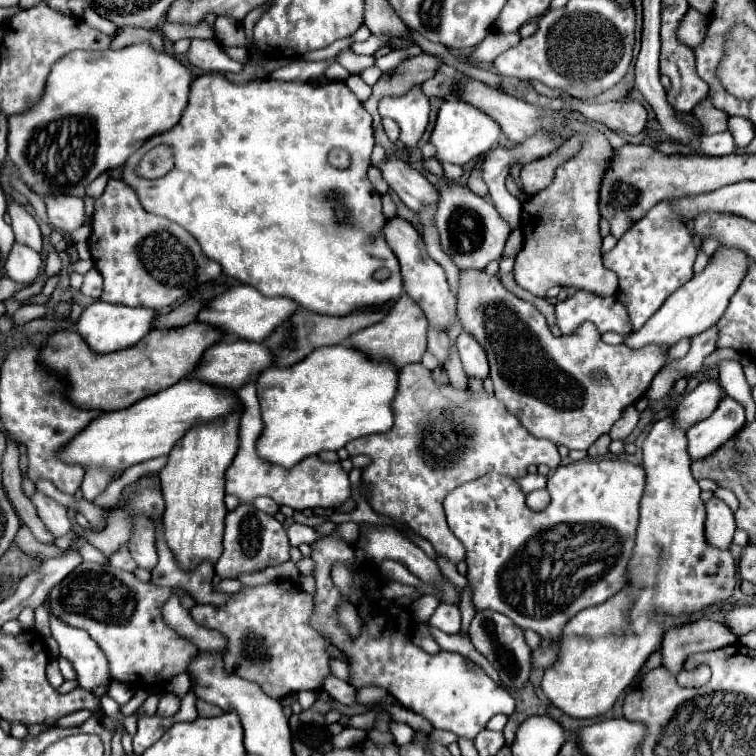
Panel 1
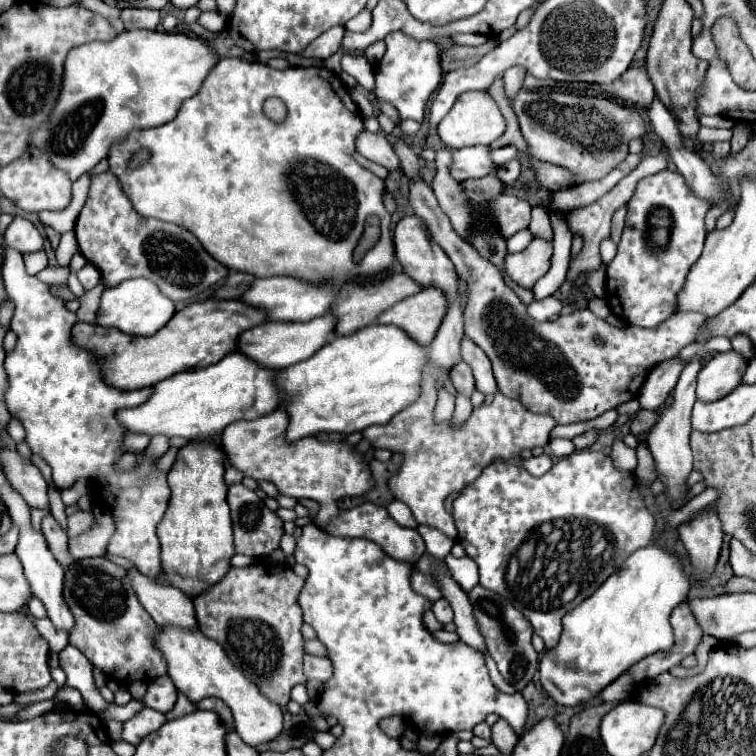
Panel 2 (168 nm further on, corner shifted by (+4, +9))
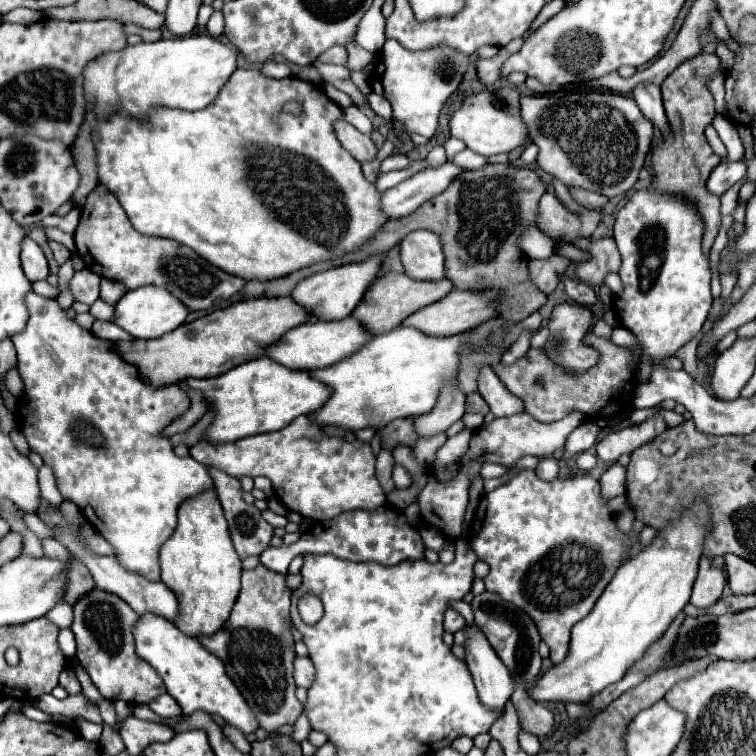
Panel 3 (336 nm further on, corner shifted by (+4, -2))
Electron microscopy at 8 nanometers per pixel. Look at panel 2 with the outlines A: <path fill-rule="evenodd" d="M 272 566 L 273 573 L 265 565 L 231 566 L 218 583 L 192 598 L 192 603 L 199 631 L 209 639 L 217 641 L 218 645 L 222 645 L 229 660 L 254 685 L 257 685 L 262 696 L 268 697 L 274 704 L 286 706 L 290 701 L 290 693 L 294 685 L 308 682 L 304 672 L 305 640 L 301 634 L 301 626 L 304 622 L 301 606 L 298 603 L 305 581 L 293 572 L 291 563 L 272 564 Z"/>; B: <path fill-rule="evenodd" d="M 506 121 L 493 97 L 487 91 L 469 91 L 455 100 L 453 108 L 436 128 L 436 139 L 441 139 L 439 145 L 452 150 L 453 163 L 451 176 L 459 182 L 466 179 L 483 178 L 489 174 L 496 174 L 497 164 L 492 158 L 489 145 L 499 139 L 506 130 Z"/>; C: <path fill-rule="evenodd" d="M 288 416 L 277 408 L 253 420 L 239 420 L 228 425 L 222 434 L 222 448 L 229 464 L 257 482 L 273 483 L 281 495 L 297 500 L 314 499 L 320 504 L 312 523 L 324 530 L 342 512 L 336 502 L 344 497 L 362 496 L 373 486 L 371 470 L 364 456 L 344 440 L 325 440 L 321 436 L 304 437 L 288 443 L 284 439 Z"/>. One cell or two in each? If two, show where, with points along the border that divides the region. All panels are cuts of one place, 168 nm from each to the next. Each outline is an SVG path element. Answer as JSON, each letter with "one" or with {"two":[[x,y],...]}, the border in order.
{"A":"one","B":{"two":[[488,146],[486,144],[475,144],[452,150]]},"C":"one"}

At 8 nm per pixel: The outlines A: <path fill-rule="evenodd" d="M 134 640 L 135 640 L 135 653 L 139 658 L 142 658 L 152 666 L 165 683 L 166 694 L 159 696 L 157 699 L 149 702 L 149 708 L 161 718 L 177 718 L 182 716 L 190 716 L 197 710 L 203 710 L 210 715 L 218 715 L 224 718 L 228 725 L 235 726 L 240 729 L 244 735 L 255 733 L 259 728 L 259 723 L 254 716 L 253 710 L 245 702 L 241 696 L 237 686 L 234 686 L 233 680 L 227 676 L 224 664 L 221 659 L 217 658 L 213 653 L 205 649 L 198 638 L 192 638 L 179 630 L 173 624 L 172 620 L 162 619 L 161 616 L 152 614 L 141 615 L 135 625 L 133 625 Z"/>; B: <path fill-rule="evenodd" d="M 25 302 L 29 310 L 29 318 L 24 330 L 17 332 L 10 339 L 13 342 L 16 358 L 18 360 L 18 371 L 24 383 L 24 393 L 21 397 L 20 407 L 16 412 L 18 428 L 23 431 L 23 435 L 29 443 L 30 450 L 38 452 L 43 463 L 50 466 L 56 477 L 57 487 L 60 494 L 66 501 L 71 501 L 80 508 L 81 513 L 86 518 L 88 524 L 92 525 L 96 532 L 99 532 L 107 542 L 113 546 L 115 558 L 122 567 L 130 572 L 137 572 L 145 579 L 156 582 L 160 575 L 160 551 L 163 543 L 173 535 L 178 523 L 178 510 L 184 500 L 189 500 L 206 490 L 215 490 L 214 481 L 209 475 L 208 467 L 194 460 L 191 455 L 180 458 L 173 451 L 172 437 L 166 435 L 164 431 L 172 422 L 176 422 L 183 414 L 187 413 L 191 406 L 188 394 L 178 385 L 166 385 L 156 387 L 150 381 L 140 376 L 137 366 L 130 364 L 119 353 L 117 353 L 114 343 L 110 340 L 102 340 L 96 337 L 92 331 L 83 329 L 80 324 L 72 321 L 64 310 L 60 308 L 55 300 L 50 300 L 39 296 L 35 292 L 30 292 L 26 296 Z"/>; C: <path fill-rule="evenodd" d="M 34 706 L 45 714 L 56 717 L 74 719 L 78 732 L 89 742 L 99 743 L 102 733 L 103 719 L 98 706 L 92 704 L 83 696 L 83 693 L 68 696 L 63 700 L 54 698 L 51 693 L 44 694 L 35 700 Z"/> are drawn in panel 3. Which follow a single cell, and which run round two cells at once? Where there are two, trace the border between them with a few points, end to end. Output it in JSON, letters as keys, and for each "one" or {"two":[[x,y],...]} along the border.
{"A":{"two":[[166,694],[168,693],[175,700],[183,715]]},"B":"one","C":{"two":[[74,719],[76,717],[83,717],[101,725]]}}

